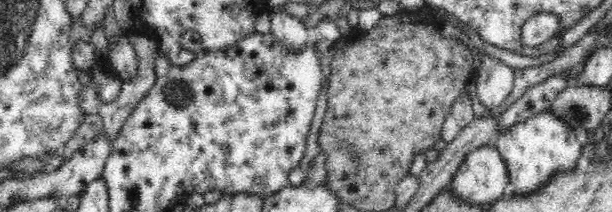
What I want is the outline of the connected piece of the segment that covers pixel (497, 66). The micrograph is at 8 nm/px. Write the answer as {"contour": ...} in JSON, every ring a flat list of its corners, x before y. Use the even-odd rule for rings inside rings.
{"contour":[[477,48,477,50,481,54,481,64,479,71,477,72,478,77,476,78,475,91,485,108,491,110,498,107,500,104,503,104,503,101,507,100,507,97,511,94,515,82,515,71,512,70,511,67,505,65,505,63,485,54,483,49]]}

